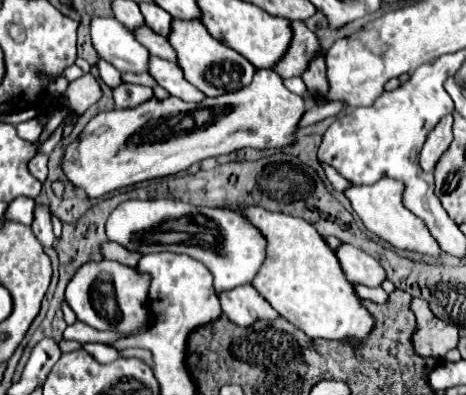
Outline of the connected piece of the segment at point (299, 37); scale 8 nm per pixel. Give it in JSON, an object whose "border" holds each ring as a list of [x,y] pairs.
{"border":[[[302,21],[292,23],[292,31],[294,31],[294,37],[292,37],[292,43],[290,43],[286,55],[274,67],[274,71],[282,79],[300,77],[308,69],[308,63],[312,59],[316,59],[316,55],[322,55],[318,37]]]}

